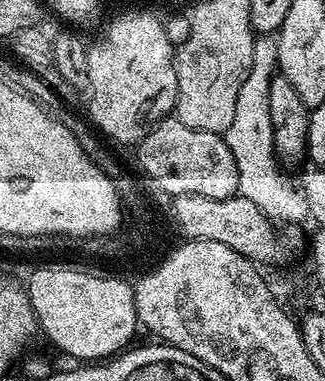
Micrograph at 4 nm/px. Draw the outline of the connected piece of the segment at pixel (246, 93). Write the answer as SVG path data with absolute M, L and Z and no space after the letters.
M262 34L254 41L252 66L240 94L236 94L236 118L224 134L232 158L236 158L238 175L238 195L248 198L260 206L260 210L272 222L282 226L298 226L307 219L305 194L301 187L289 176L287 169L279 164L272 142L272 114L268 114L268 86L278 72L278 41L273 35Z

